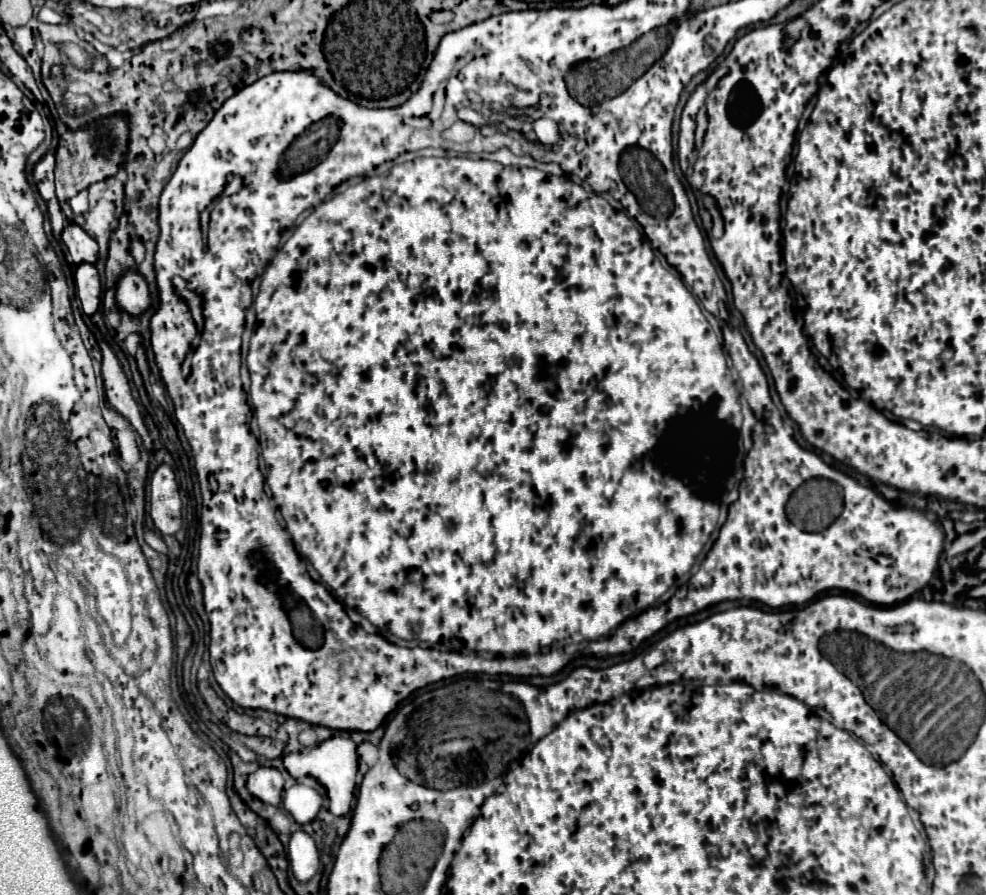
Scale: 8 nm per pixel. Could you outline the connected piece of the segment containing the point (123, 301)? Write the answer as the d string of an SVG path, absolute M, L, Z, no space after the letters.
M126 271L116 287L116 301L120 309L124 309L130 315L140 315L148 309L150 297L148 297L148 285L144 277L138 271Z

